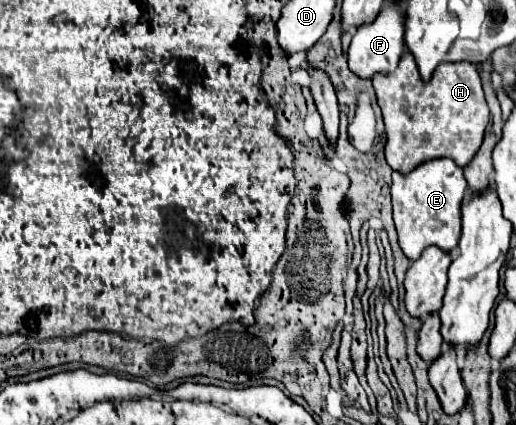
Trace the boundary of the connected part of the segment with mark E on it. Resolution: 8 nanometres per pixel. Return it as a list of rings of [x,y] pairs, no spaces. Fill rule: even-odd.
[[[432,159],[410,171],[408,177],[392,173],[392,205],[394,223],[398,231],[398,243],[402,253],[416,261],[420,253],[436,245],[446,253],[458,247],[460,237],[460,207],[466,193],[466,179],[462,177],[462,167],[454,165],[450,159]]]

